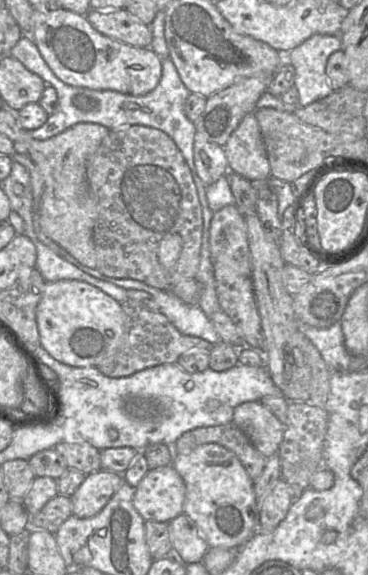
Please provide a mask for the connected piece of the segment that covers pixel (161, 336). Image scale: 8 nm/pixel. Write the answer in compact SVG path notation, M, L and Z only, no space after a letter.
M127 299L121 302L121 307L125 314L125 330L121 344L112 355L97 366L100 372L108 377L131 376L149 367L177 363L183 354L193 350L210 352L214 346L202 338L180 333L165 315L159 311L149 310L134 300Z

